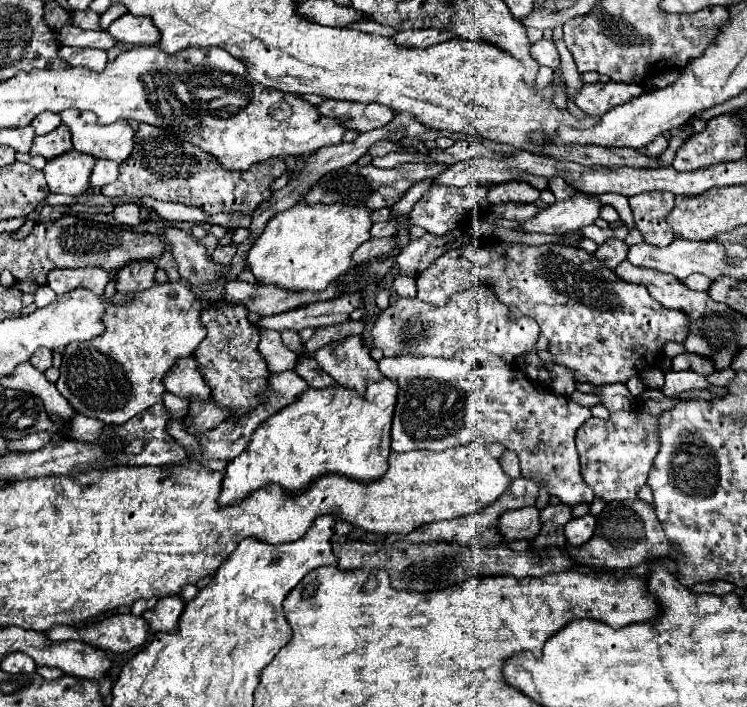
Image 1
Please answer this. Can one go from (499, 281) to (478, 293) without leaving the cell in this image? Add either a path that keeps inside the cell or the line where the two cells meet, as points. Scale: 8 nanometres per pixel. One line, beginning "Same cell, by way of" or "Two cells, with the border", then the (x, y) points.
Two cells, with the border (451, 297), (461, 290), (466, 290), (475, 282), (483, 281), (486, 282), (486, 285), (490, 286), (490, 289), (493, 289), (495, 296), (509, 308)

